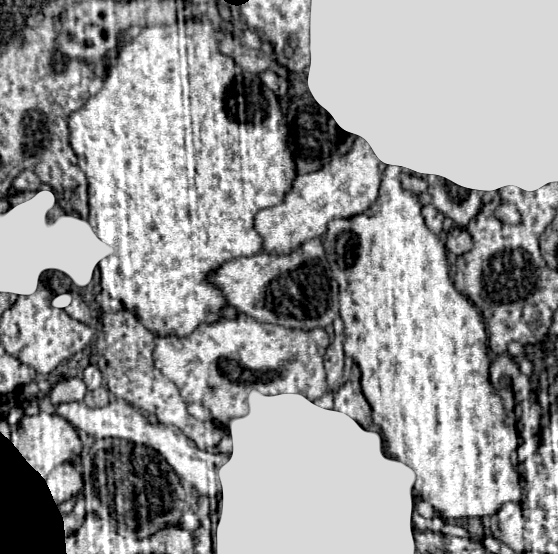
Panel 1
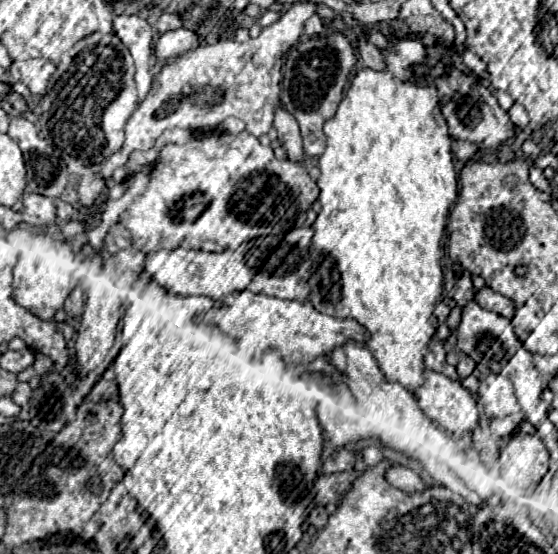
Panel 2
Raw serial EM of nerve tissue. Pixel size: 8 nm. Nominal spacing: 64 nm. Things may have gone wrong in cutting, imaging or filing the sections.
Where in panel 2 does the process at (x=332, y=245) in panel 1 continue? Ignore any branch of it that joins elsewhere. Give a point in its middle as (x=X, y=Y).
(x=388, y=177)

